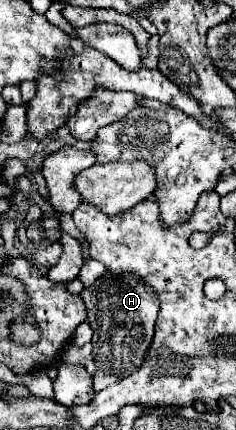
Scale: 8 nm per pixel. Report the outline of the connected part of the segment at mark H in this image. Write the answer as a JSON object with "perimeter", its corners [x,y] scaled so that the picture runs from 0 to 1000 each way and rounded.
{"perimeter":[[[445,630],[386,667],[352,672],[343,695],[369,709],[369,747],[394,765],[394,840],[411,849],[403,914],[419,914],[597,849],[597,830],[614,830],[614,812],[648,788],[674,695],[665,681],[589,644],[564,644],[564,635],[487,640],[470,630]]]}

